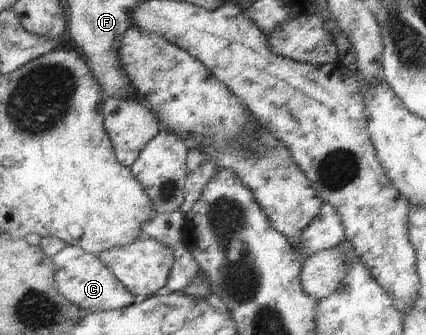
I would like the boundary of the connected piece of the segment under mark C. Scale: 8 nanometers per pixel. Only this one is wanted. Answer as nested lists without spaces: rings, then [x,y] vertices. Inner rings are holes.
[[[67,245],[59,253],[53,256],[56,267],[55,284],[56,288],[75,305],[81,309],[91,312],[104,312],[107,310],[118,310],[139,304],[145,301],[138,297],[128,286],[124,284],[113,273],[113,270],[105,265],[104,261],[97,254],[86,252],[77,246]]]

